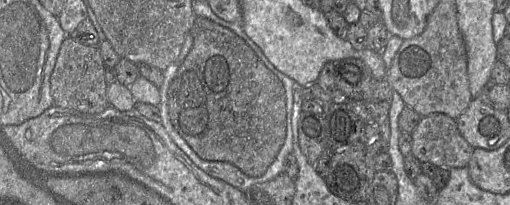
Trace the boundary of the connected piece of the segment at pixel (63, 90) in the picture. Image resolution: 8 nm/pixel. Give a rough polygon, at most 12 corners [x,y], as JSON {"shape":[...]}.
{"shape":[[67,36],[50,78],[54,106],[109,106],[97,45]]}

